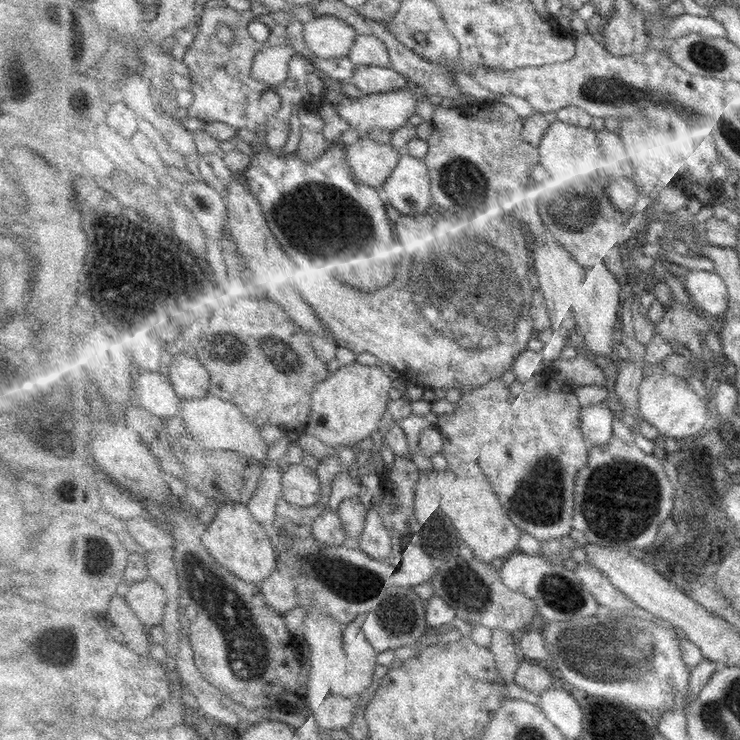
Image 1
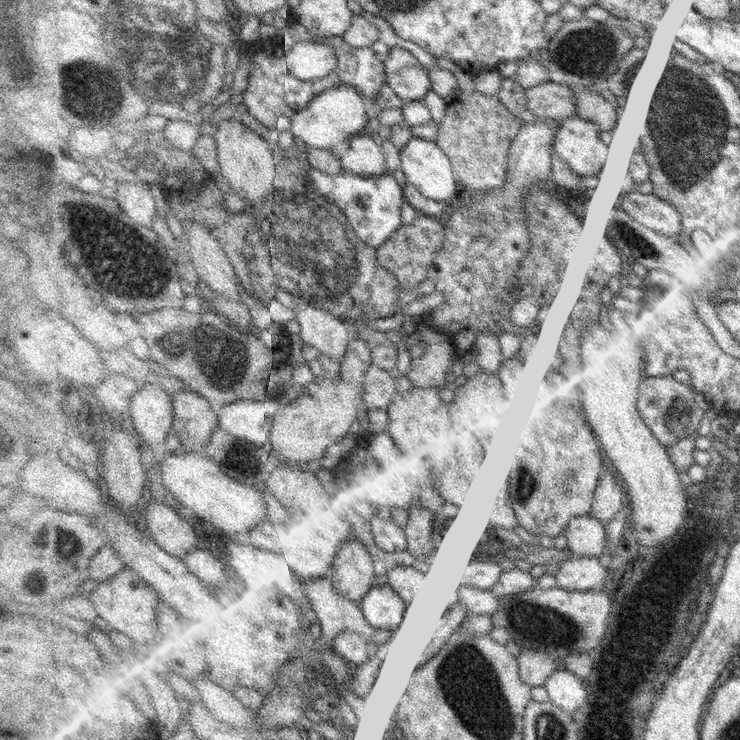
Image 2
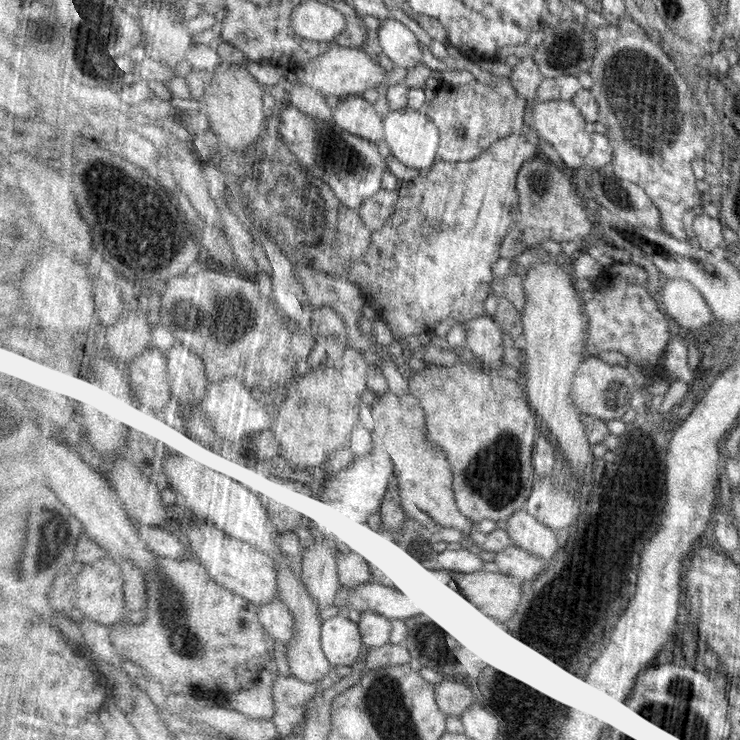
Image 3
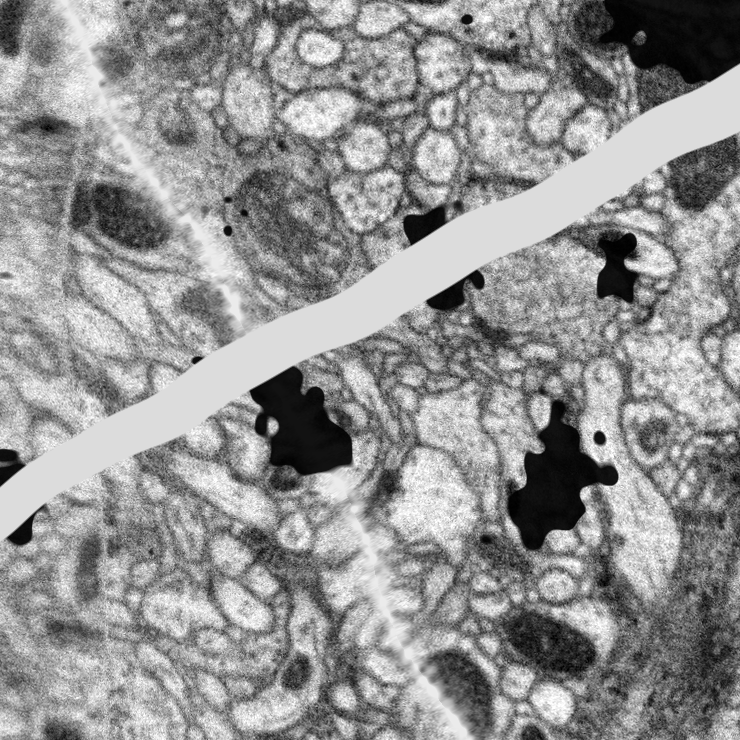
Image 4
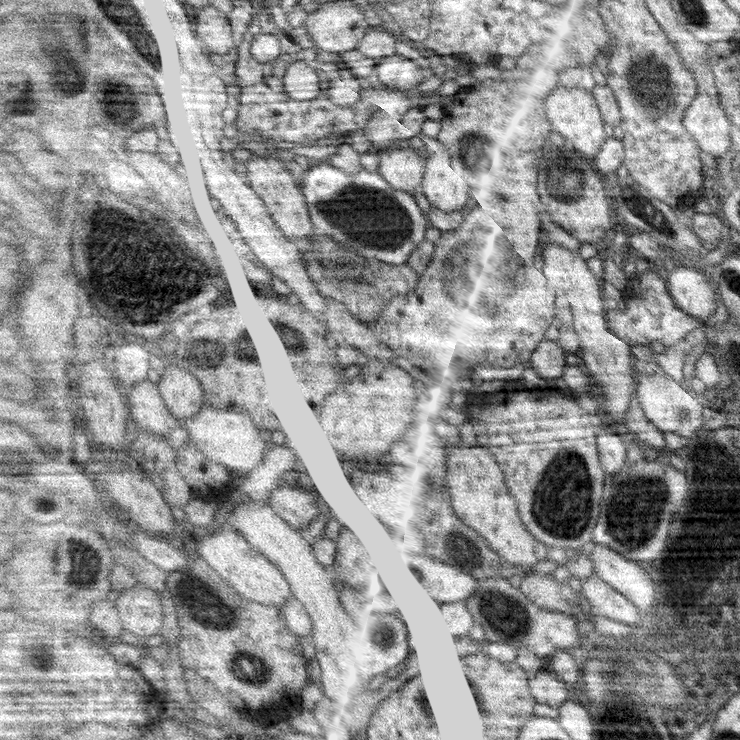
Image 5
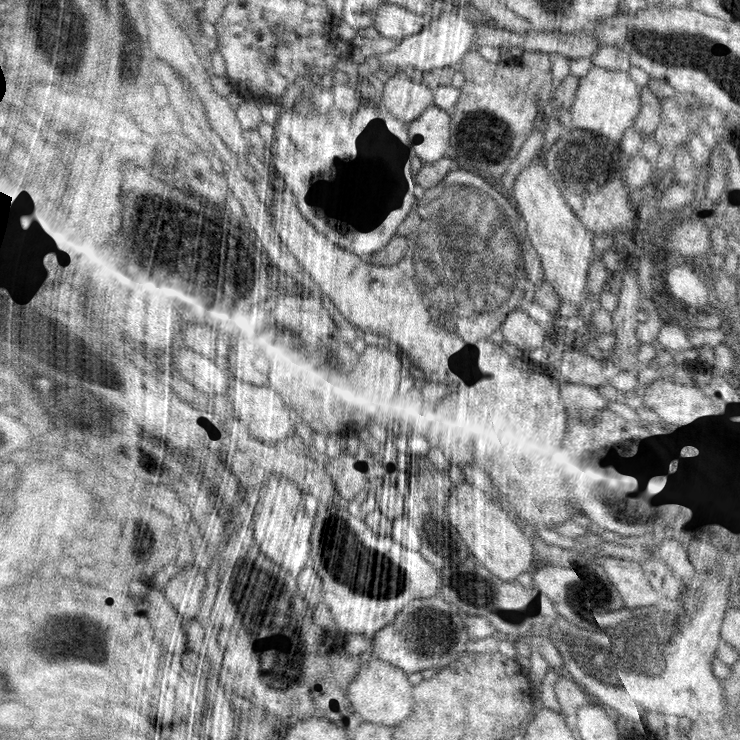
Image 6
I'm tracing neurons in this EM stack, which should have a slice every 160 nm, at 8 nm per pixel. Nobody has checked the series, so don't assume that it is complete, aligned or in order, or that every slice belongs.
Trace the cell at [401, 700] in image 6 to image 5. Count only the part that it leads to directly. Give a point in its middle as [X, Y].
[337, 640]

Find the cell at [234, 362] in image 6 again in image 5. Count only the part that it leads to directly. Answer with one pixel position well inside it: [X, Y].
[185, 396]

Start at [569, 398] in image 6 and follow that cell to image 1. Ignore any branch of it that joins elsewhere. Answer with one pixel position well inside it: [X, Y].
[598, 421]

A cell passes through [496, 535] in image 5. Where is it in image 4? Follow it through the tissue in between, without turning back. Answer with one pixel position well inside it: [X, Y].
[450, 420]

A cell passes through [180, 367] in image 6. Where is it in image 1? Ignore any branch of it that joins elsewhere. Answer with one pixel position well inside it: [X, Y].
[153, 391]

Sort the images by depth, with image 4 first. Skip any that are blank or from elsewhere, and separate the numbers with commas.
4, 2, 3, 5, 1, 6

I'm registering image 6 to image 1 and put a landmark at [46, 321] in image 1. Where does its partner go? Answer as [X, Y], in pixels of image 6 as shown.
[93, 289]

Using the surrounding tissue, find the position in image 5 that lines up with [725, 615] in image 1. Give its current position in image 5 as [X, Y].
[738, 637]

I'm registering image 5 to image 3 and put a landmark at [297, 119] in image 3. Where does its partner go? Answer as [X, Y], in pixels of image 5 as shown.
[339, 186]

